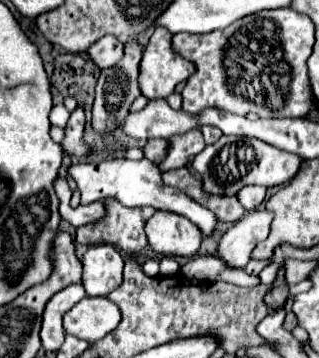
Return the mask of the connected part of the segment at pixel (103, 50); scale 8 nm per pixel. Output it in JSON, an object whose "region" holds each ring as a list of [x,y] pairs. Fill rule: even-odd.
{"region":[[[104,35],[94,45],[90,45],[88,55],[100,69],[114,67],[124,55],[124,43],[114,35]]]}

